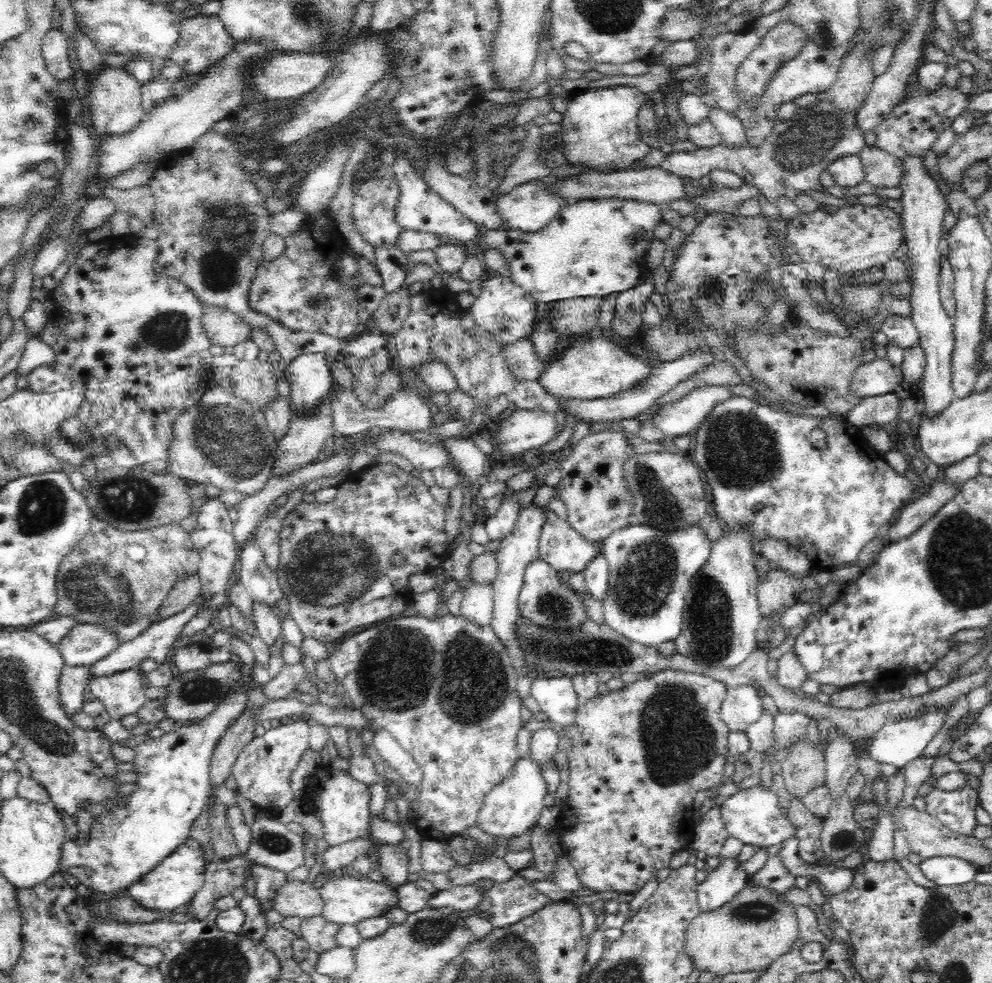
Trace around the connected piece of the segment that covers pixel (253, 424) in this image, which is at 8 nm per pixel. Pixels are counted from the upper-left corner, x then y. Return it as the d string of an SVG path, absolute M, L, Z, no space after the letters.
M214 378L200 400L184 409L173 420L172 440L168 447L168 470L171 475L192 480L194 484L212 484L223 491L238 491L246 496L258 492L270 477L277 454L277 438L265 423L264 411L254 409L248 402L222 389Z

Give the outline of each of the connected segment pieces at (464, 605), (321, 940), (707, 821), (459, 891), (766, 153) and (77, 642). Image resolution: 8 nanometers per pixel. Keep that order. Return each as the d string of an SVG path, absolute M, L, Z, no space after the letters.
M474 583L466 588L461 603L460 615L480 626L489 624L494 612L493 588L490 585Z
M323 915L301 919L301 937L318 954L336 948L336 934L340 925L326 920Z
M713 806L700 823L695 825L695 832L689 847L700 852L705 852L706 856L719 856L724 841L729 837L724 823L722 823L721 806Z
M477 882L464 886L455 886L434 894L429 900L428 906L434 909L449 906L454 911L464 912L465 910L478 908L484 894L484 889L480 889Z
M826 100L799 109L790 119L778 121L772 132L757 147L746 143L730 147L724 143L708 148L690 148L683 151L666 150L666 158L659 164L668 172L686 179L706 177L710 170L728 170L756 188L768 201L786 197L794 201L807 190L824 193L820 173L826 166L842 156L858 155L867 144L862 131L856 127L856 113L842 113Z
M80 624L73 626L57 643L67 666L88 666L104 660L123 641L107 626Z

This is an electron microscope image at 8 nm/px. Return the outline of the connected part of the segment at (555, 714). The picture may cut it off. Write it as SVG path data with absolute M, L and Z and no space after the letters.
M539 676L532 680L530 694L550 721L563 727L574 724L580 704L578 704L578 693L574 689L571 678Z

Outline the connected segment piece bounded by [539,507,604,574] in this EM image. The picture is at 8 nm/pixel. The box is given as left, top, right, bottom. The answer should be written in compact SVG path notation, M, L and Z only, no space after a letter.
M546 507L546 523L539 541L540 560L558 573L580 573L603 552L603 541L585 540L567 520L562 520Z

